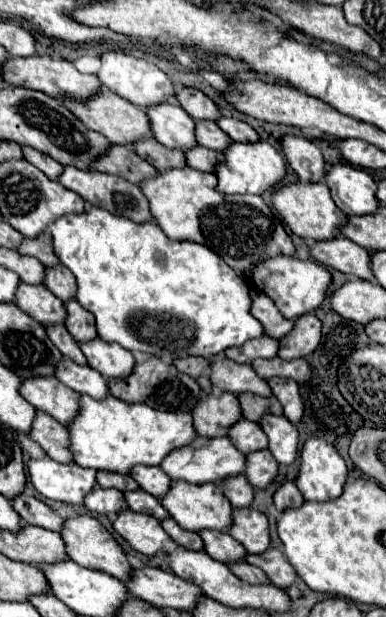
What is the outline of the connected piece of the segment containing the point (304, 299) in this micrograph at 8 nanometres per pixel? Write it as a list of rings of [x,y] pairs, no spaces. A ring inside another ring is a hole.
[[[272,257],[254,269],[252,283],[276,303],[278,311],[286,319],[294,321],[324,303],[324,299],[328,297],[328,287],[332,285],[332,275],[324,265],[318,265],[316,261],[300,261],[296,257]]]

